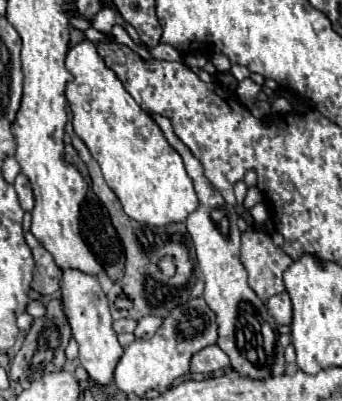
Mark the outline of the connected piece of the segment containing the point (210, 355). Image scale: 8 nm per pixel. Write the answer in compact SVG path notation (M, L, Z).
M211 345L209 349L203 349L201 353L193 355L191 373L213 373L219 369L227 369L229 365L231 365L231 361L229 361L227 353L221 347Z

